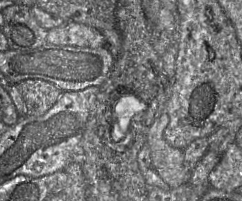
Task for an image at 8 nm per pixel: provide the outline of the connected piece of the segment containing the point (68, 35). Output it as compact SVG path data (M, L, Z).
M65 22L60 27L48 30L47 43L96 49L105 46L105 38L88 25Z

